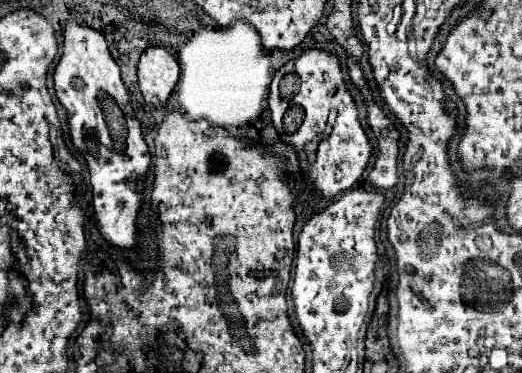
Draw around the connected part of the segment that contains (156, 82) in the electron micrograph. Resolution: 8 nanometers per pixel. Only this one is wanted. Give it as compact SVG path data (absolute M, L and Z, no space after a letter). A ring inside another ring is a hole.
M149 47L139 63L139 89L145 103L163 107L179 81L179 63L161 47Z

